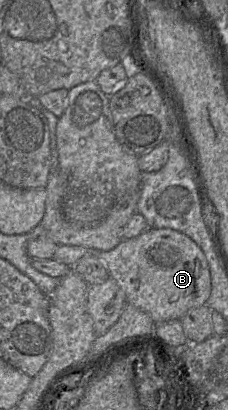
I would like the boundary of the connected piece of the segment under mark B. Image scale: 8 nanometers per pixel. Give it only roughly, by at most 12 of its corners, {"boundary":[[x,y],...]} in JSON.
{"boundary":[[147,228],[109,251],[58,245],[99,259],[154,322],[206,304],[211,277],[190,237]]}

